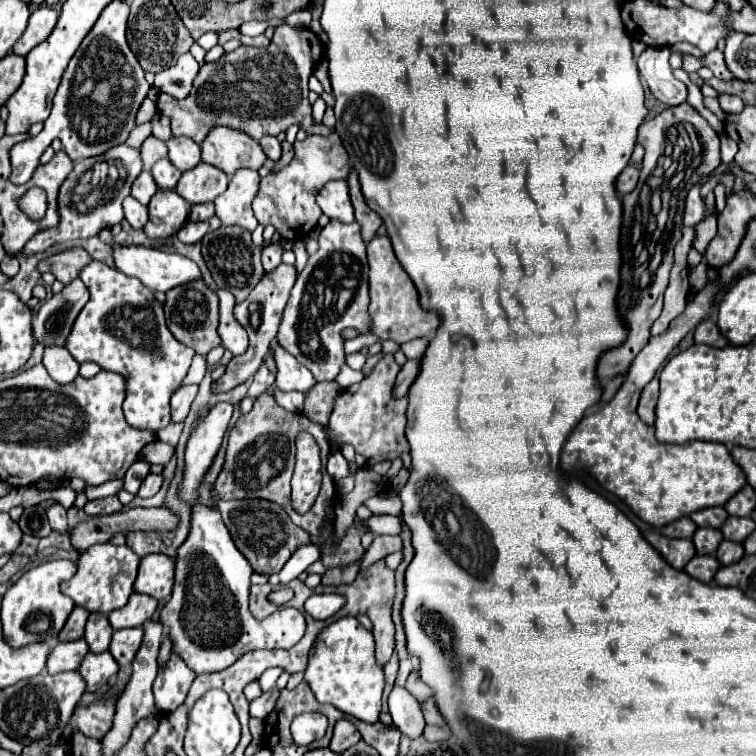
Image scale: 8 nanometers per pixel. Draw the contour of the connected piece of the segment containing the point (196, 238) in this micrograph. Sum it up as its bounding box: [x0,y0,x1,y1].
[176,222,210,244]

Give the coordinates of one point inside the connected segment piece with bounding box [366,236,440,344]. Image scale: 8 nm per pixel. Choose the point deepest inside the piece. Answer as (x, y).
(394, 309)

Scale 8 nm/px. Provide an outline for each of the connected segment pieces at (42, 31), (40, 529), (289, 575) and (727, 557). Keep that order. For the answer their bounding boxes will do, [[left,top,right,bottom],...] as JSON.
[[14,6,58,56],[18,506,52,538],[270,544,322,584],[716,540,744,566]]

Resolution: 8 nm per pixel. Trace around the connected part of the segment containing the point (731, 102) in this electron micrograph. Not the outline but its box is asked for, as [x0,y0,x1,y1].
[718,94,744,114]

